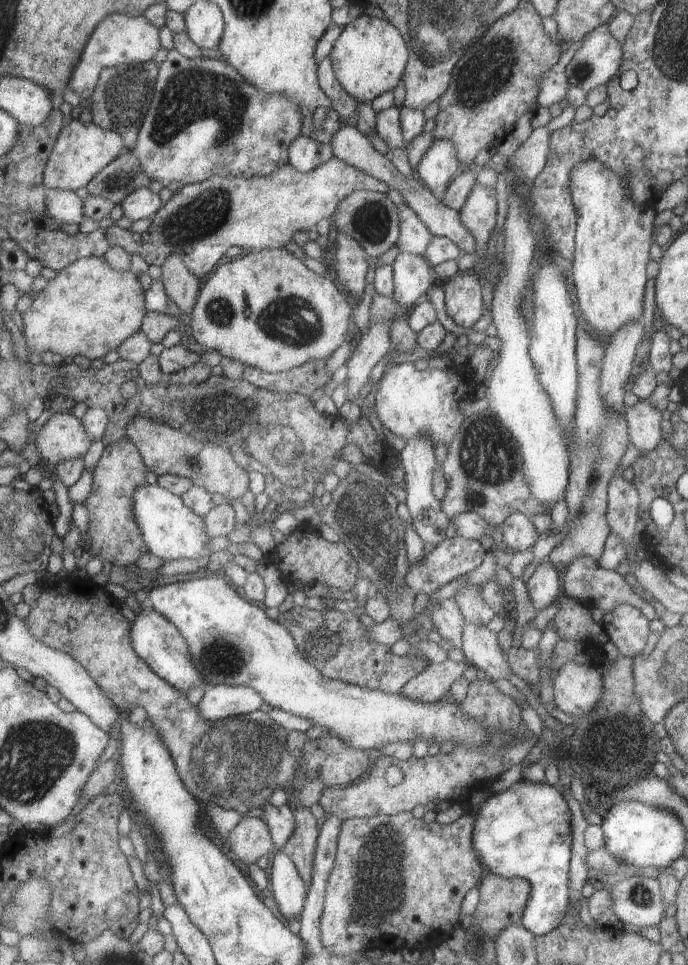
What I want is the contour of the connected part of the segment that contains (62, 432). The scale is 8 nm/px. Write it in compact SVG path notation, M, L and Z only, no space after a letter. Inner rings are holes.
M70 411L54 413L37 433L35 445L40 452L39 466L47 468L65 460L83 458L93 444L83 421Z

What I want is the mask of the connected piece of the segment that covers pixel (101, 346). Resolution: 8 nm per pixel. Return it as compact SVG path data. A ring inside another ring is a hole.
M82 257L75 260L74 263L70 263L62 271L57 272L55 278L50 279L47 285L35 296L33 303L28 310L21 313L22 317L22 334L26 340L26 345L31 353L42 354L45 352L52 352L54 354L60 354L62 357L66 356L86 356L88 360L96 360L96 358L104 358L111 350L117 350L120 344L130 339L132 335L141 330L143 326L143 320L147 316L146 303L145 303L145 291L142 289L142 284L138 279L138 275L133 272L114 270L112 266L108 265L108 262L104 262L100 257Z

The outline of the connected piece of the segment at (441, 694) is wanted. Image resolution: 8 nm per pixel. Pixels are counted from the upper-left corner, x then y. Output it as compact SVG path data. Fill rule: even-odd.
M450 658L442 663L430 663L403 688L402 693L404 696L411 697L412 700L425 702L443 700L450 686L463 676L467 666L466 661L454 661Z

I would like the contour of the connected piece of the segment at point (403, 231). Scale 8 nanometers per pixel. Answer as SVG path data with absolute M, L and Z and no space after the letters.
M407 204L398 205L400 208L400 240L397 244L400 253L412 253L424 256L433 235L420 217Z

